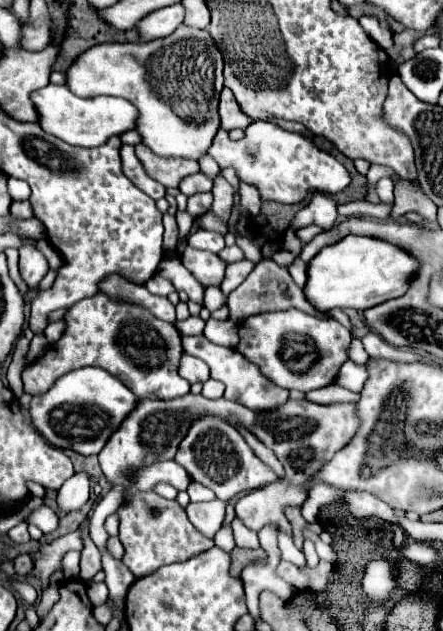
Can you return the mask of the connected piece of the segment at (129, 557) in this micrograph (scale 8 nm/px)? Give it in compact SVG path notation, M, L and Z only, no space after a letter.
M133 492L127 494L125 502L117 510L119 514L119 540L125 548L123 564L137 576L143 578L153 574L157 568L173 562L185 562L209 548L213 540L203 536L189 520L177 500L167 500L155 492Z

